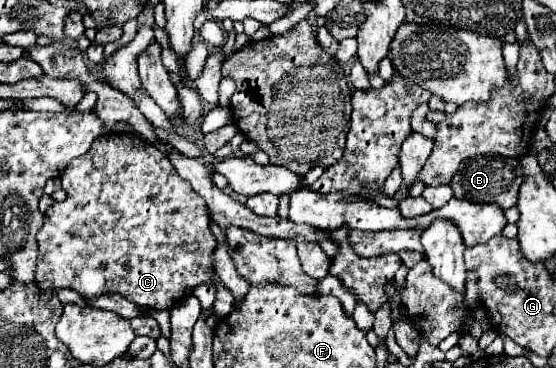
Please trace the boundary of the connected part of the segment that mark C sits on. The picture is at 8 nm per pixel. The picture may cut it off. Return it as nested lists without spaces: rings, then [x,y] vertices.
[[[107,133],[103,137],[97,137],[97,141],[93,141],[91,149],[85,155],[81,155],[69,163],[69,169],[65,169],[65,173],[61,175],[61,185],[67,193],[67,199],[53,201],[53,205],[45,211],[45,223],[41,227],[41,233],[37,233],[39,257],[37,257],[35,279],[37,279],[37,285],[41,289],[63,289],[63,287],[67,287],[67,289],[75,289],[85,299],[95,299],[95,297],[101,297],[105,293],[119,293],[119,295],[127,297],[129,301],[143,305],[143,307],[149,307],[149,309],[171,309],[177,301],[181,301],[181,297],[191,295],[191,289],[195,289],[199,283],[213,281],[217,285],[217,295],[213,304],[215,315],[224,318],[234,310],[235,299],[233,294],[217,281],[217,277],[213,273],[213,249],[217,247],[217,241],[213,241],[213,233],[209,233],[209,221],[211,219],[209,219],[205,201],[191,189],[191,185],[185,179],[179,177],[179,173],[173,169],[171,161],[157,147],[143,141],[135,133]]]

